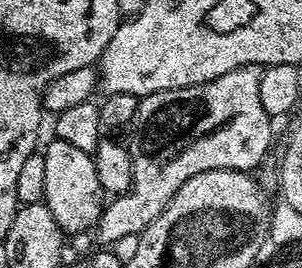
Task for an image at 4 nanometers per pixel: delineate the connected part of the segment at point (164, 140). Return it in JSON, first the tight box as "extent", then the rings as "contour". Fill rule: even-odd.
{"extent":[98,66,273,244],"contour":[[[243,66],[201,86],[154,92],[140,99],[136,121],[130,130],[132,142],[127,143],[128,151],[132,153],[132,188],[127,194],[115,195],[105,205],[98,227],[98,235],[104,241],[101,243],[113,244],[122,236],[142,233],[168,207],[178,188],[182,188],[182,184],[186,184],[190,176],[198,176],[211,170],[252,172],[267,159],[264,157],[272,146],[273,119],[266,112],[266,108],[262,108],[262,95],[258,92],[263,75],[261,67]]]}

